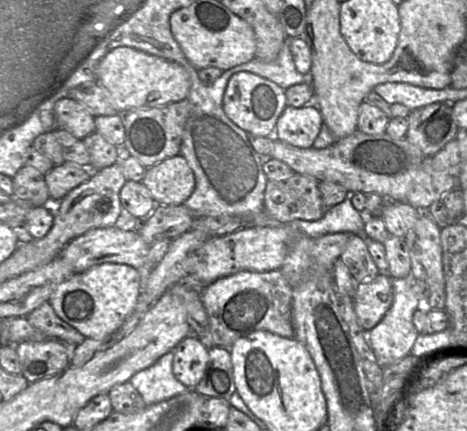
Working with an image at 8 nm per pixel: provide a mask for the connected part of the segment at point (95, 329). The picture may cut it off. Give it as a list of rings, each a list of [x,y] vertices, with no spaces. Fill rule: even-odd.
[[[104,263],[72,275],[49,298],[55,314],[85,338],[100,340],[116,331],[133,313],[140,294],[138,270],[123,264]]]

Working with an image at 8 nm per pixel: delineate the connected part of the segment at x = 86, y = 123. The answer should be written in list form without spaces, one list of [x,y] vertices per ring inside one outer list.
[[[64,98],[55,104],[58,130],[64,130],[83,140],[96,131],[95,117],[79,102]]]

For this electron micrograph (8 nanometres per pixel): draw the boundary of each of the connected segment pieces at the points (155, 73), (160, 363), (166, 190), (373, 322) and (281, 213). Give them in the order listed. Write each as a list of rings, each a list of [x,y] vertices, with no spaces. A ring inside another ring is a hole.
[[[118,47],[102,59],[98,83],[118,113],[180,102],[190,90],[190,77],[180,65],[130,47]]]
[[[174,352],[163,355],[152,366],[136,373],[130,379],[147,406],[187,393],[194,388],[183,385],[173,374]]]
[[[180,154],[146,169],[142,184],[157,205],[182,205],[195,189],[195,176]]]
[[[381,272],[372,280],[355,283],[353,301],[360,326],[369,332],[383,319],[393,304],[392,278]]]
[[[296,173],[285,180],[268,180],[264,192],[265,212],[283,224],[321,219],[328,208],[322,202],[319,183],[311,176]]]

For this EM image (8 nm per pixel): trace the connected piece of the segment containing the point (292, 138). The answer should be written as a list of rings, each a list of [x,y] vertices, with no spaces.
[[[315,103],[301,108],[286,106],[277,120],[274,138],[299,148],[311,148],[323,126]]]

